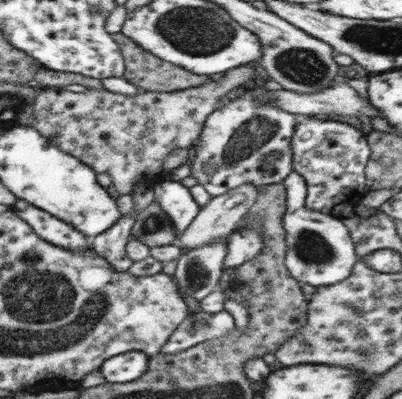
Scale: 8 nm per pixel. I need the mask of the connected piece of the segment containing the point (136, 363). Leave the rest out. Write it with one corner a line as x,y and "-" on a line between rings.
128,351
104,361
99,371
107,382
132,382
147,371
149,358
145,352

